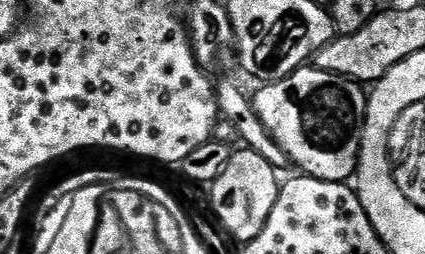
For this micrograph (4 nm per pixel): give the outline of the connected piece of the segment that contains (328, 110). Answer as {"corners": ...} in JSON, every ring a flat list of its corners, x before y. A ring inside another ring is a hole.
{"corners":[[304,66,285,79,272,80,260,88,263,89,253,96,255,112,302,175,338,184,356,175,369,95,364,85,348,76]]}

